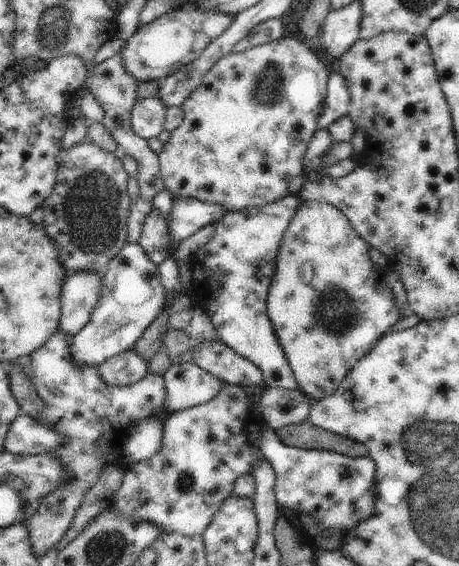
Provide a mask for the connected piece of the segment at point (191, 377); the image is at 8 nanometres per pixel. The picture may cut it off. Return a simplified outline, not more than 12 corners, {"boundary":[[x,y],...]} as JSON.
{"boundary":[[192,362],[163,377],[167,414],[207,403],[226,386]]}

